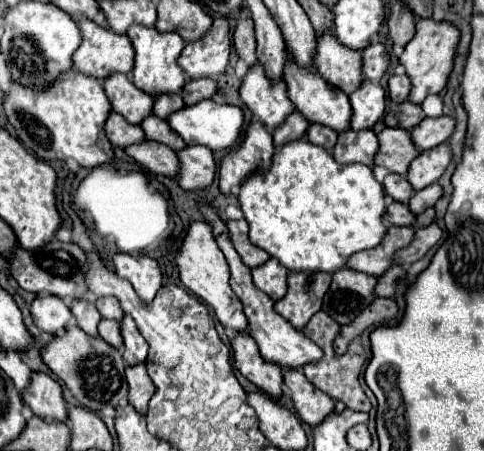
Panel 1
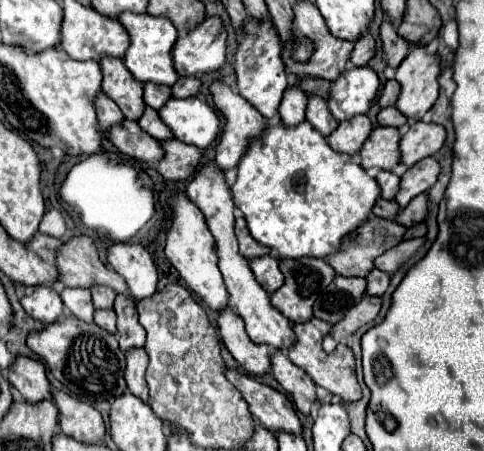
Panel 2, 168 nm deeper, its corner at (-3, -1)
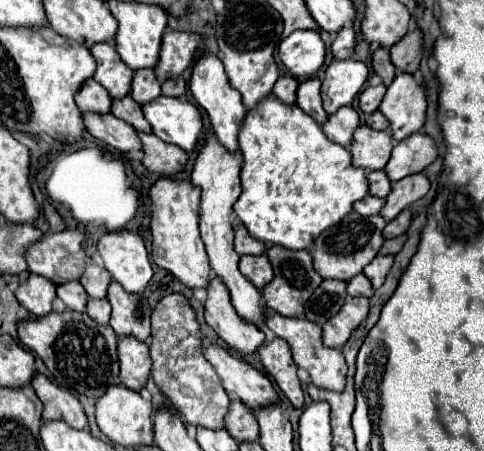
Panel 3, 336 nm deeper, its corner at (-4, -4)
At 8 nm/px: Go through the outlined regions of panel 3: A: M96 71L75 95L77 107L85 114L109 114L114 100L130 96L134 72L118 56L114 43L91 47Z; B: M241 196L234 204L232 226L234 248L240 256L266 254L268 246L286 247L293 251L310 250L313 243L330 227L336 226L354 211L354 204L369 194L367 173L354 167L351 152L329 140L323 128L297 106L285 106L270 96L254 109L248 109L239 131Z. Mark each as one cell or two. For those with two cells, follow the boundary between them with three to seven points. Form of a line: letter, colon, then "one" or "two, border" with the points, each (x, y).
A: two, border (92, 79), (96, 80), (114, 99)
B: two, border (235, 214), (248, 232), (267, 246)

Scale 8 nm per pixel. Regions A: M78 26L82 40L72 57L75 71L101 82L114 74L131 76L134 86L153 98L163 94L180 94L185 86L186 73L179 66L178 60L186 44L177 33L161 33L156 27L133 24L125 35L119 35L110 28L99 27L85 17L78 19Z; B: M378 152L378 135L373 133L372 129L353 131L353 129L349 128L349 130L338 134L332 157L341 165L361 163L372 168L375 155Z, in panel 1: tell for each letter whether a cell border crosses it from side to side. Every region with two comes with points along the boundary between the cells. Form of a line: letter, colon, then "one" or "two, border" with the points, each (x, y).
A: two, border (126, 33), (133, 50), (131, 75)
B: one

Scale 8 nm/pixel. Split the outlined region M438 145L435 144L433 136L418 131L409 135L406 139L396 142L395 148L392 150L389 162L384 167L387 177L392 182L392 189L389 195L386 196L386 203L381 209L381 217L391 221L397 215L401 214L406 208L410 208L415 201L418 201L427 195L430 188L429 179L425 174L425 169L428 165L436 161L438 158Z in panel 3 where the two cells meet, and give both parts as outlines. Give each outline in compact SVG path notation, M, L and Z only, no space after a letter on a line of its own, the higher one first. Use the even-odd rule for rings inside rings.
M418 131L396 142L384 171L391 182L400 181L408 175L424 172L429 164L436 161L438 154L433 136Z
M424 171L392 182L391 192L386 196L386 203L381 209L381 217L391 221L400 215L401 211L410 208L415 201L425 197L430 188L430 182L427 178Z

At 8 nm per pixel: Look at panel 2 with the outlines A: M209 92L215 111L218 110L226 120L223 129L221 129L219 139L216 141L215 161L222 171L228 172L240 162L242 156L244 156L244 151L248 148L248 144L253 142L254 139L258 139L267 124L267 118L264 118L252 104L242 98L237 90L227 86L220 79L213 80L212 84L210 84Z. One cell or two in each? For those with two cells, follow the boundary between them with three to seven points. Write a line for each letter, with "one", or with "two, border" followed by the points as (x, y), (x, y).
A: one

